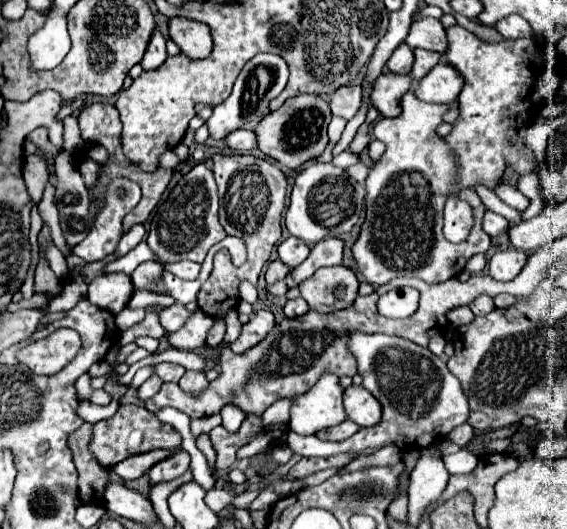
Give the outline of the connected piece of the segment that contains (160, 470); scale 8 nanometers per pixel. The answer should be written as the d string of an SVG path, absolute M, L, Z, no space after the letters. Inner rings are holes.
M175 450L171 456L151 466L149 478L151 478L151 484L167 482L185 474L187 470L189 470L189 454L185 450Z

